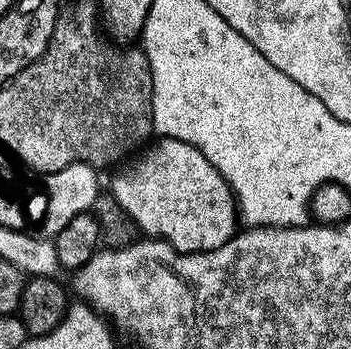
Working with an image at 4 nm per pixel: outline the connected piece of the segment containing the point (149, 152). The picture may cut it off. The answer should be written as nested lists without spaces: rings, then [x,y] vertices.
[[[173,137],[155,141],[154,145],[149,144],[115,170],[117,173],[112,179],[110,192],[122,211],[135,222],[137,230],[145,236],[168,241],[180,253],[217,250],[234,237],[238,229],[238,210],[232,189],[218,169],[192,144]]]

